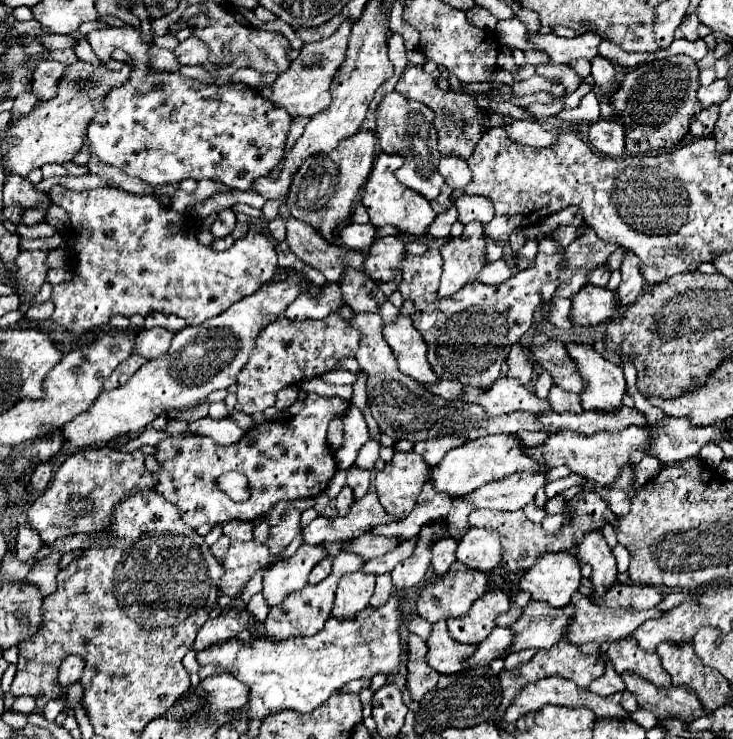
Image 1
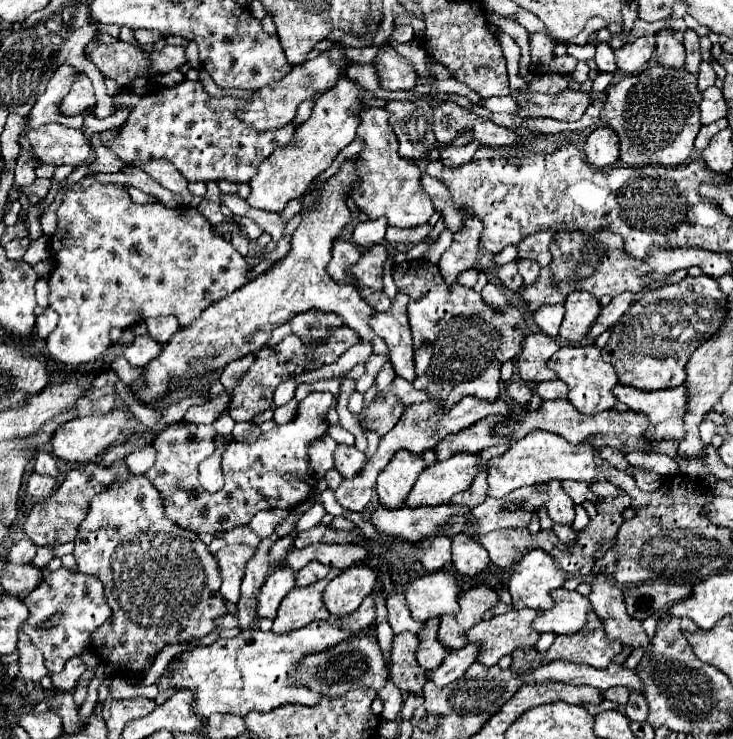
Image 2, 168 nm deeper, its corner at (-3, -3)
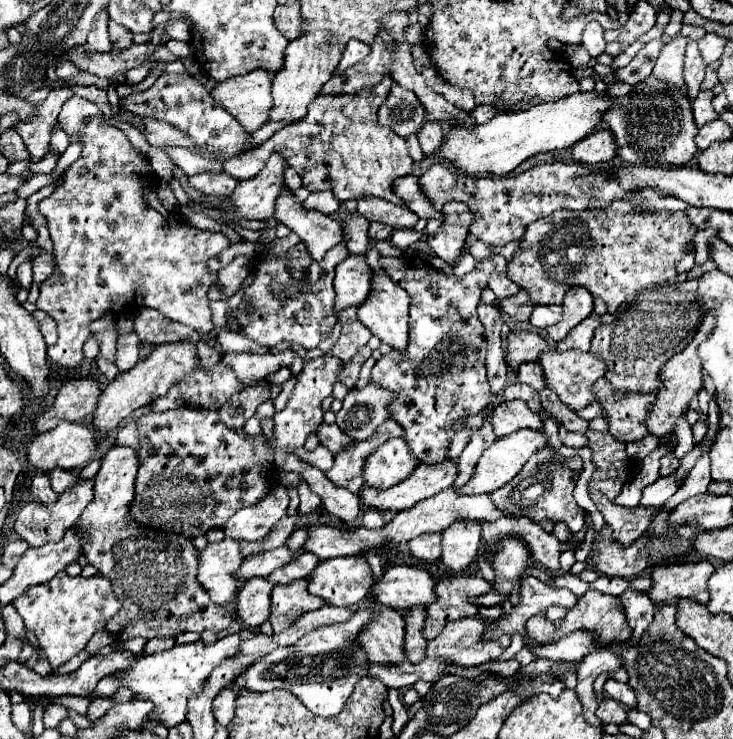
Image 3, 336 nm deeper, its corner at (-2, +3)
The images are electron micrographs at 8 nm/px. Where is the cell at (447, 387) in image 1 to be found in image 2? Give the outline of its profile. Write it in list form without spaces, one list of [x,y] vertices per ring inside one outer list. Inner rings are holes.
[[[397,376],[383,392],[377,394],[377,398],[371,404],[367,404],[357,414],[357,418],[363,430],[375,430],[379,436],[385,436],[395,426],[395,422],[407,406],[425,402],[427,398],[429,396],[425,392],[415,390],[411,382]]]

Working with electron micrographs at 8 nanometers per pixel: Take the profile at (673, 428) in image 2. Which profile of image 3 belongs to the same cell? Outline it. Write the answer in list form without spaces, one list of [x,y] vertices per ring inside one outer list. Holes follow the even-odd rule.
[[[600,378],[594,384],[594,394],[598,396],[598,402],[606,410],[606,418],[610,424],[610,434],[620,442],[632,442],[640,440],[650,434],[646,428],[646,418],[650,414],[652,404],[656,402],[656,392],[650,394],[628,394],[626,398],[616,398],[614,386]]]

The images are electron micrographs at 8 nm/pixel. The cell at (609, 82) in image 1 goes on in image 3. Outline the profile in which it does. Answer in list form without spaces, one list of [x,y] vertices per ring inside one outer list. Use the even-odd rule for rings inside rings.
[[[590,22],[586,28],[584,28],[584,34],[582,34],[582,46],[588,50],[588,54],[592,58],[598,58],[602,52],[604,52],[604,36],[602,36],[602,26],[598,22]]]

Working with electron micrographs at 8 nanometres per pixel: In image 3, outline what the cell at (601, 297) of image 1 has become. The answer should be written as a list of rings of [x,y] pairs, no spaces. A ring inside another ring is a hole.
[[[570,288],[570,292],[566,292],[564,296],[564,318],[548,328],[548,334],[552,340],[560,342],[566,338],[566,334],[578,326],[586,316],[590,316],[590,312],[594,310],[594,298],[590,296],[590,292],[586,292],[586,288]]]

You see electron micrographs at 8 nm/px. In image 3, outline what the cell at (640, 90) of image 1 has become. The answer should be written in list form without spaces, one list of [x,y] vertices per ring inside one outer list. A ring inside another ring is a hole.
[[[648,76],[646,80],[634,84],[630,94],[614,98],[612,106],[602,114],[602,120],[614,132],[618,156],[634,166],[686,166],[698,150],[694,144],[694,136],[698,134],[698,128],[694,124],[692,100],[688,96],[688,90],[670,86],[664,80],[656,80],[656,88],[654,88],[654,76]]]

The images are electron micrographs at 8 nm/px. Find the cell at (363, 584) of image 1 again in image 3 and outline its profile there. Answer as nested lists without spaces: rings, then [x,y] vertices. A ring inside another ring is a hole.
[[[364,556],[330,558],[318,564],[310,576],[310,594],[324,598],[332,606],[358,604],[374,584],[372,568]]]

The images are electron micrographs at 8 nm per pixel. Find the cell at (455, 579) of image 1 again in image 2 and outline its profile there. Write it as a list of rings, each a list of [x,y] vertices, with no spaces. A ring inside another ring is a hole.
[[[441,570],[411,580],[403,594],[407,608],[411,608],[411,616],[425,622],[433,616],[459,612],[459,592],[461,590],[455,582],[455,574],[451,570]]]

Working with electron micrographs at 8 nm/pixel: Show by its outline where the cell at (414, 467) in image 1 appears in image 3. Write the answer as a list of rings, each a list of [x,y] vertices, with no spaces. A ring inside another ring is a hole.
[[[390,438],[366,460],[364,480],[368,486],[376,490],[386,490],[406,480],[416,466],[418,460],[410,452],[406,440]]]

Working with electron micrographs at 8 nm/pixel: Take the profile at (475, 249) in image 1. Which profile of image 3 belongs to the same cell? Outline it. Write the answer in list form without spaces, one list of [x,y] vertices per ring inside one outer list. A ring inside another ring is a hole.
[[[450,202],[442,210],[446,212],[446,220],[442,222],[442,228],[428,238],[428,246],[446,264],[454,266],[466,246],[474,216],[462,202]]]

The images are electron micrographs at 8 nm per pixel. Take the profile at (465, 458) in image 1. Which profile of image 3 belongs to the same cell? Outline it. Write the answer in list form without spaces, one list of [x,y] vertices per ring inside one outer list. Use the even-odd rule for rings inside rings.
[[[444,460],[438,464],[420,464],[406,480],[396,484],[394,488],[376,490],[364,486],[358,494],[362,504],[378,510],[408,510],[420,500],[436,496],[440,490],[454,484],[458,476],[458,466],[452,460]]]

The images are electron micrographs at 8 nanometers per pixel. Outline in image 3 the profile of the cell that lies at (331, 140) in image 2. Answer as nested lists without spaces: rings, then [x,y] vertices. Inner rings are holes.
[[[274,152],[254,178],[238,182],[230,200],[224,200],[222,210],[228,210],[238,218],[250,220],[272,218],[274,202],[286,190],[284,182],[286,168],[288,168],[286,158],[280,152]]]

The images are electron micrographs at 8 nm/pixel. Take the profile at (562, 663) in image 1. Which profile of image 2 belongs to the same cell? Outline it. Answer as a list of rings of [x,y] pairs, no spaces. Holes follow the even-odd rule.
[[[593,612],[587,630],[579,634],[559,634],[555,636],[555,642],[547,652],[541,652],[541,660],[535,664],[545,664],[551,660],[569,660],[577,664],[587,664],[593,668],[607,668],[609,662],[617,652],[621,652],[623,646],[619,642],[611,642],[605,638],[605,630],[601,626],[601,620]]]

